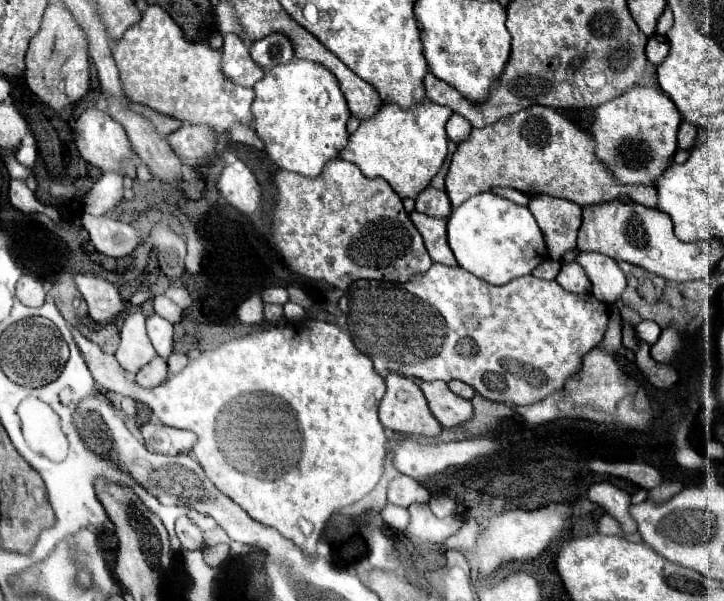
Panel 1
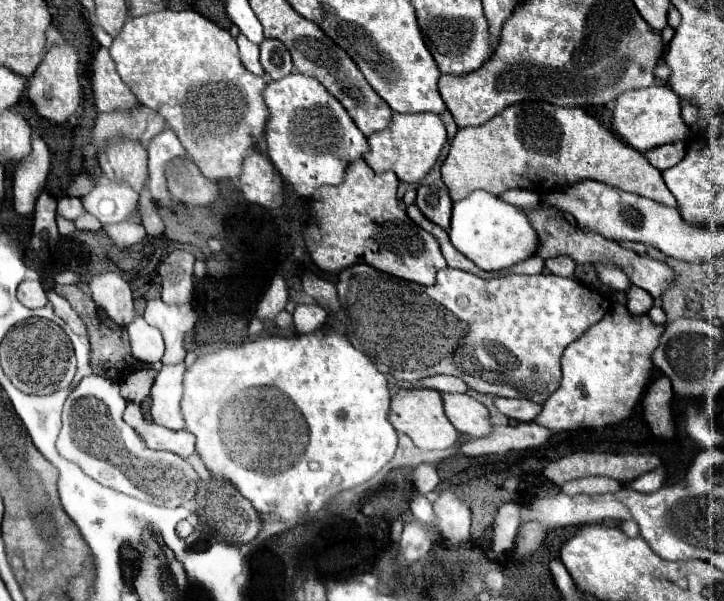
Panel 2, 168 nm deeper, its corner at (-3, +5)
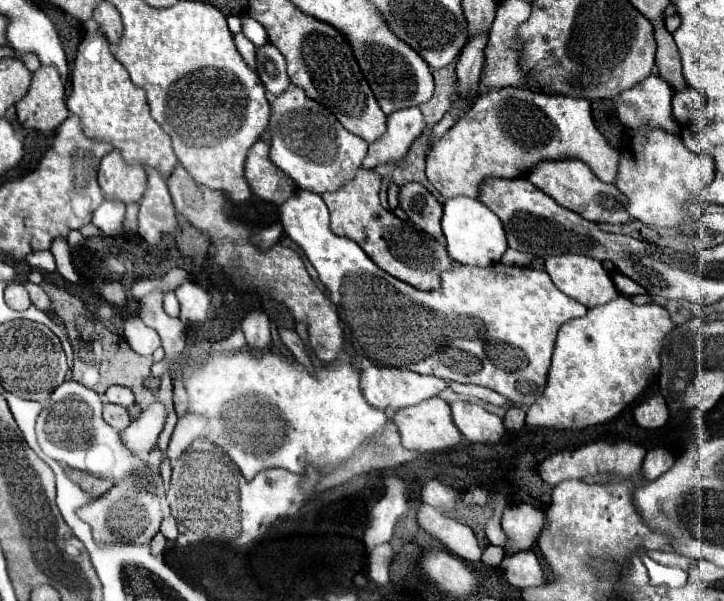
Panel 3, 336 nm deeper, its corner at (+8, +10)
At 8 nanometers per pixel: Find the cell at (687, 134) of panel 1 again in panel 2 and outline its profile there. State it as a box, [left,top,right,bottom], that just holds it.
[682,103,698,125]

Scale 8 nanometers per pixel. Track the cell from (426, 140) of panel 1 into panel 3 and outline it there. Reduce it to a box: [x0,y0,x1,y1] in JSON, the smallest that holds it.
[363,108,425,168]

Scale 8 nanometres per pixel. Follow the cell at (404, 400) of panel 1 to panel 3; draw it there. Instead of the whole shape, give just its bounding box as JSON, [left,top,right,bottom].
[393,396,461,452]

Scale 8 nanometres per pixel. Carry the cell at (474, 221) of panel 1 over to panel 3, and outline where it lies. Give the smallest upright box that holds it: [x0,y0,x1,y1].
[443,198,507,266]

